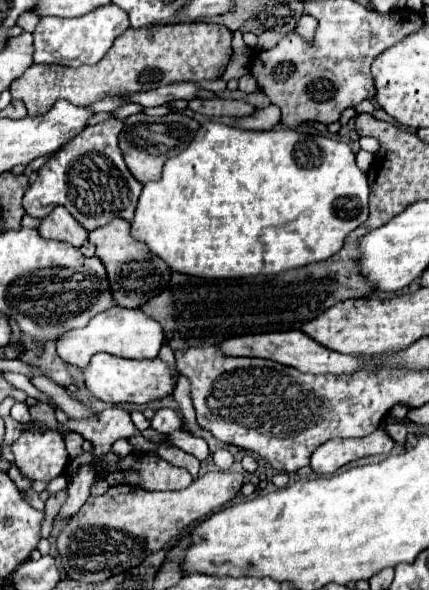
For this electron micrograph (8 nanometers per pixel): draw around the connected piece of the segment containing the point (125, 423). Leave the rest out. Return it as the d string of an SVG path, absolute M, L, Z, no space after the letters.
M111 407L101 411L97 417L93 419L83 419L83 421L69 421L69 423L59 423L58 431L77 431L83 433L85 439L93 441L93 453L95 457L103 457L111 445L117 439L129 439L137 433L142 434L143 437L152 442L163 442L166 437L159 435L155 430L149 428L140 431L133 425L129 413L125 409L119 407Z

